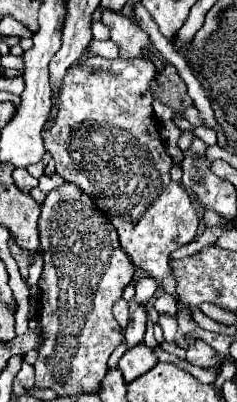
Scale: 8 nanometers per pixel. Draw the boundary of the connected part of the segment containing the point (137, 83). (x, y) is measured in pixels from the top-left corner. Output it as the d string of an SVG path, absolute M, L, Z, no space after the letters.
M87 57L85 61L69 67L65 73L59 93L53 95L57 115L47 121L41 135L47 151L57 163L57 175L63 177L63 181L81 187L81 191L85 191L93 203L97 203L97 209L105 213L117 229L119 243L131 257L133 265L147 271L163 285L167 293L177 299L177 281L169 265L169 255L173 249L193 241L199 227L199 215L187 191L179 183L173 183L169 175L171 155L163 149L163 141L159 139L157 121L151 107L153 99L149 93L149 81L155 77L155 73L155 65L147 59Z

